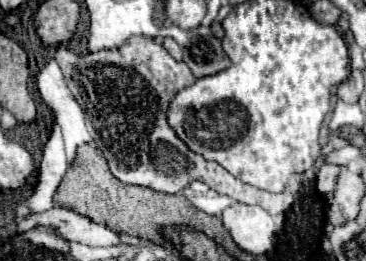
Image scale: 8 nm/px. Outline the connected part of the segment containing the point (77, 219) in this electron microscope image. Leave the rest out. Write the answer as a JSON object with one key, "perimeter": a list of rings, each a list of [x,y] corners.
{"perimeter":[[[53,207],[45,213],[29,215],[17,223],[17,231],[21,233],[35,225],[53,225],[63,239],[81,241],[85,245],[119,245],[119,233],[67,207]]]}

